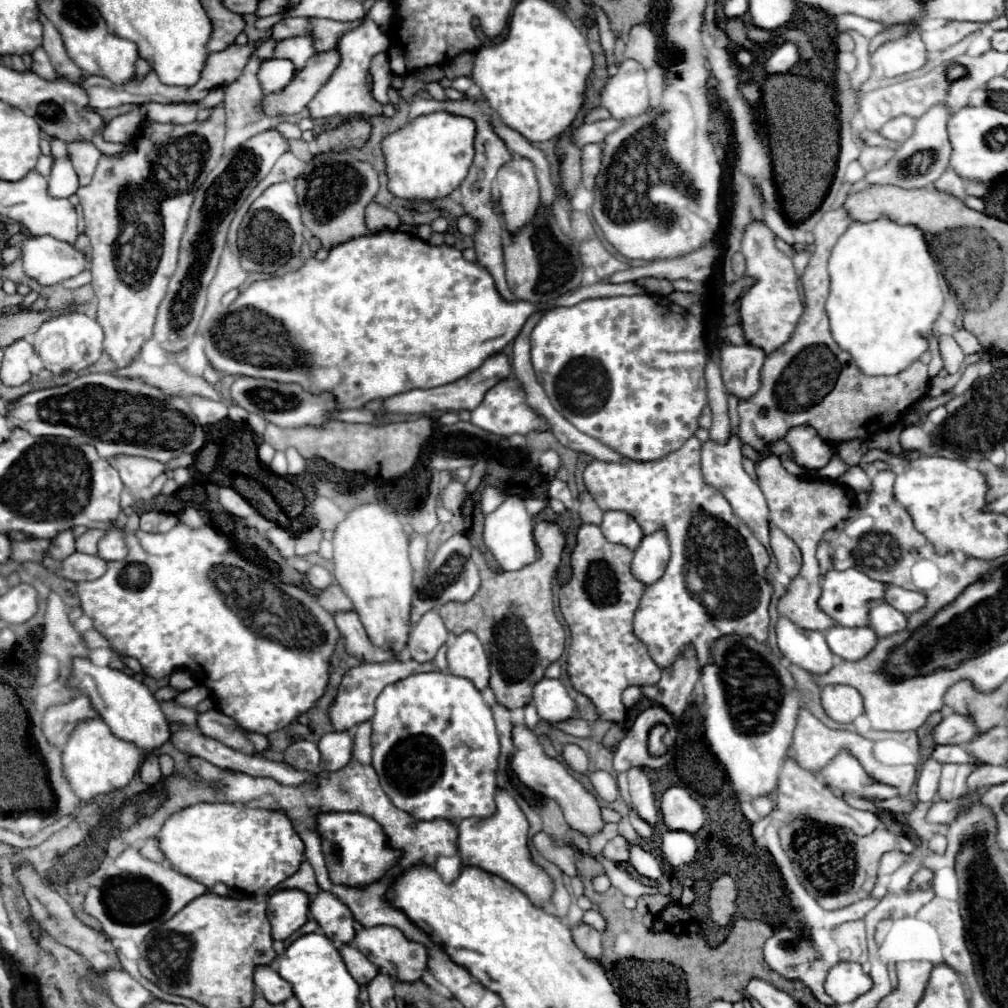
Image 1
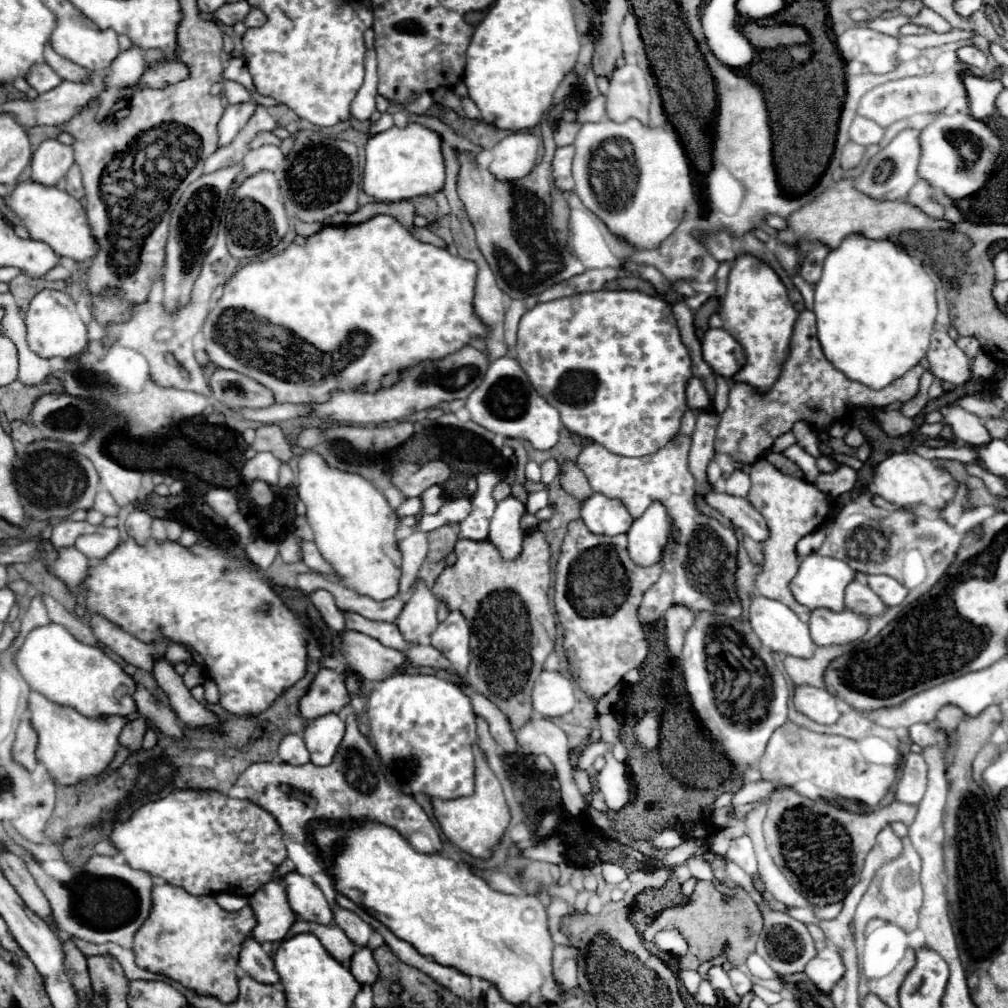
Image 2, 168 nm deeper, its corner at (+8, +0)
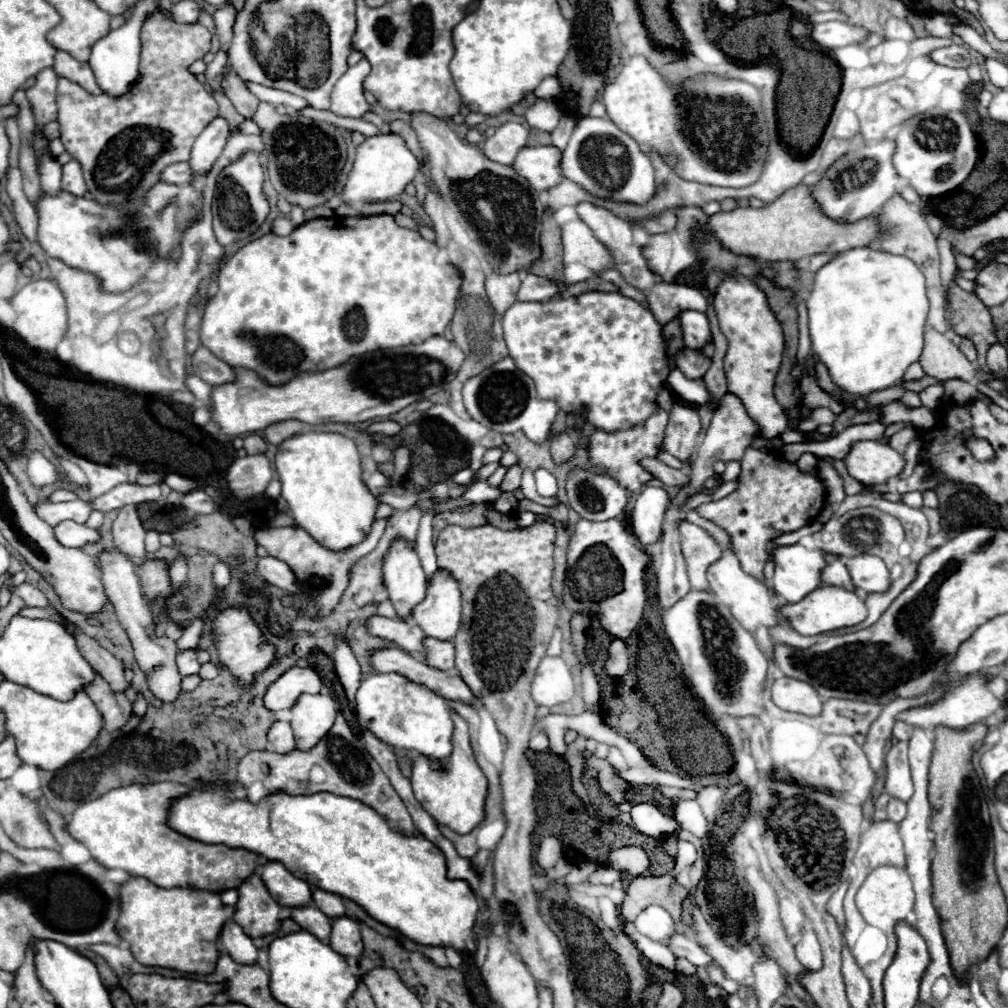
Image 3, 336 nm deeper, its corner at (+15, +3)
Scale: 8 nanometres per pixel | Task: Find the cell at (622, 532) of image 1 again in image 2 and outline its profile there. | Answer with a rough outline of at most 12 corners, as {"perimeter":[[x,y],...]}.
{"perimeter":[[603,494],[583,500],[591,532],[625,534],[633,522],[623,502]]}

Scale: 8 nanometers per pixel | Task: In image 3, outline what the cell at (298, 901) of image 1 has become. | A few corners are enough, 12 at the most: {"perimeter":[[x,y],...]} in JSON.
{"perimeter":[[260,875],[238,887],[234,921],[256,939],[280,929]]}

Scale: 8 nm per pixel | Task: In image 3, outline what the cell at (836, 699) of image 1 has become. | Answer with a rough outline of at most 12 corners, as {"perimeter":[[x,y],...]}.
{"perimeter":[[792,677],[774,681],[780,709],[820,715],[824,705],[810,683]]}

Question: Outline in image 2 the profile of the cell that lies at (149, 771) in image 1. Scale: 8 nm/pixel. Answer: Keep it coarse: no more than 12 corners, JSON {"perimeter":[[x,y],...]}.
{"perimeter":[[139,716],[129,720],[119,742],[137,752],[147,722]]}

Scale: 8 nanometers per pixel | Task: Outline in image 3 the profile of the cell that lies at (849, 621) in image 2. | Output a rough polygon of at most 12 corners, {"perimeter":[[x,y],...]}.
{"perimeter":[[824,585],[782,607],[800,635],[854,627],[866,605]]}

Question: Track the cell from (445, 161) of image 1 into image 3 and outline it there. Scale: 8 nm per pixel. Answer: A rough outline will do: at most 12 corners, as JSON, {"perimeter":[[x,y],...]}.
{"perimeter":[[398,133],[368,137],[346,203],[388,201],[420,171]]}

